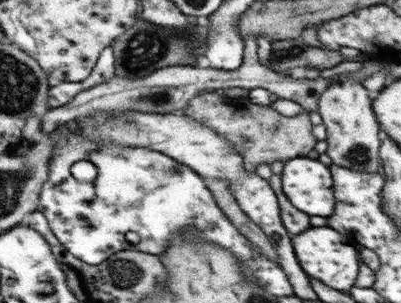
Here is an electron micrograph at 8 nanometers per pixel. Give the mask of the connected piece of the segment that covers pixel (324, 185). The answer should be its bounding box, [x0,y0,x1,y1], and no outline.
[282,157,335,217]

